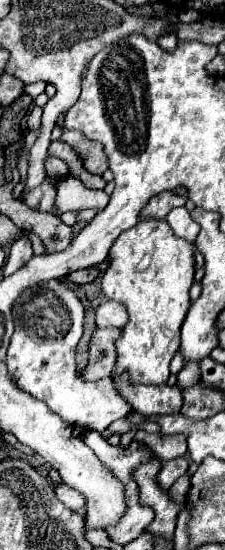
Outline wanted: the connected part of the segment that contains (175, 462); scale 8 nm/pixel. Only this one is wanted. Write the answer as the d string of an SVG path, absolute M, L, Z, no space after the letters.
M173 458L173 460L161 460L161 470L157 474L157 484L165 490L173 486L173 482L187 472L189 460L187 458Z

